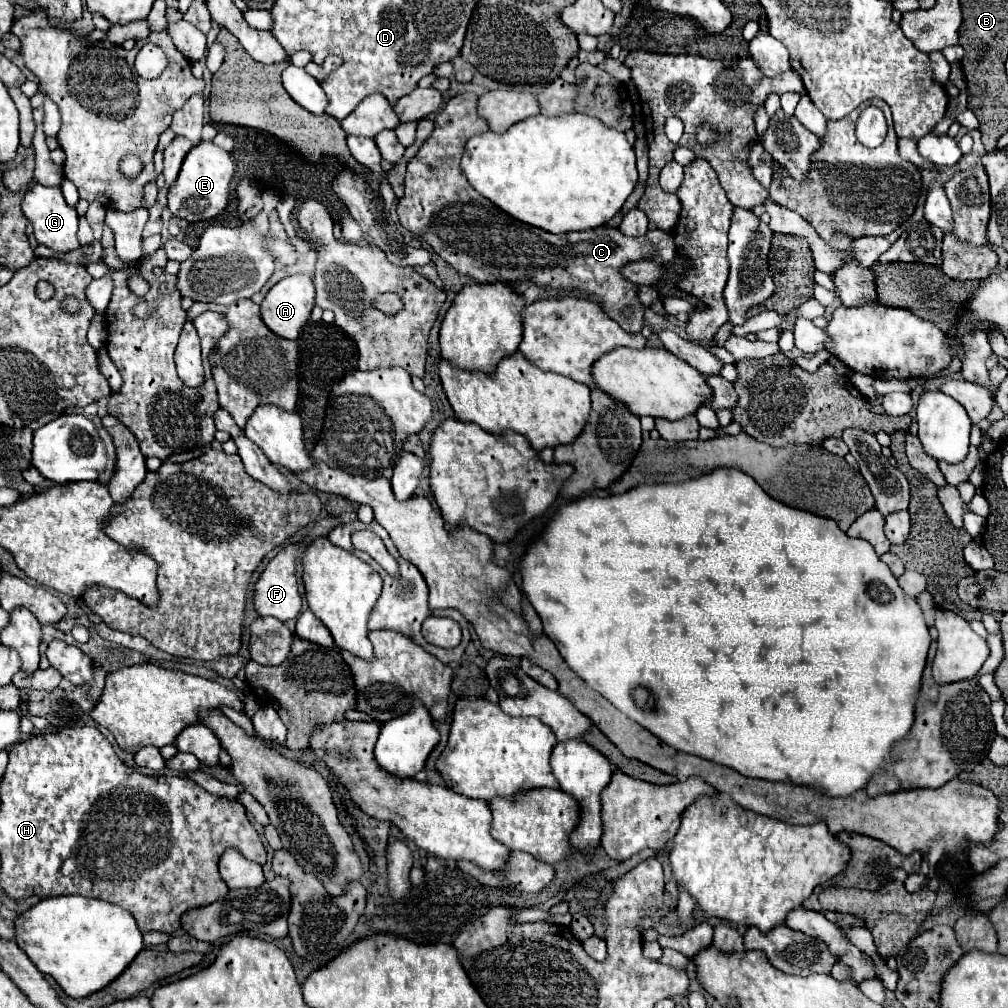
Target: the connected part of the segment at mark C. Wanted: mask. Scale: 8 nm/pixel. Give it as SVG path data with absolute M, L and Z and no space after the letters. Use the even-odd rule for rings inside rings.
M472 92L458 94L442 106L442 110L434 118L434 132L422 144L418 154L408 162L408 170L404 178L404 196L398 200L400 224L406 230L418 234L424 242L428 242L434 248L434 252L438 252L446 262L450 262L452 268L456 268L464 276L470 276L478 284L520 280L520 282L532 282L544 288L562 290L570 294L578 290L588 298L594 296L592 300L596 300L598 306L606 312L606 316L618 322L622 330L630 334L640 332L644 322L644 306L638 300L636 284L632 284L622 276L622 268L630 262L640 262L654 256L656 250L654 250L654 244L648 240L648 236L638 236L638 238L624 236L618 228L610 228L610 226L598 226L594 230L582 230L582 232L550 234L542 228L534 228L524 222L518 222L516 218L502 212L490 200L480 196L460 172L460 158L462 158L466 138L486 128L488 128L488 122L478 114L478 96ZM626 304L630 304L634 310L634 316L630 320L622 316L622 310Z

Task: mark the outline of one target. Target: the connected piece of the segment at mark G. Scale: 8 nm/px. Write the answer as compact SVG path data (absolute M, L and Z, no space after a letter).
M36 184L32 190L26 192L24 202L22 202L22 212L32 222L34 236L42 246L52 248L54 252L70 252L70 250L80 248L80 242L76 236L78 234L78 214L74 208L70 208L64 202L60 188L48 188L48 186Z

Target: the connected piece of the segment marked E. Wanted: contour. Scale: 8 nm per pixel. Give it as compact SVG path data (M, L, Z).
M200 142L194 146L184 158L182 170L178 174L178 182L168 190L168 208L174 216L184 218L188 222L210 220L218 216L230 200L230 184L234 178L236 166L232 162L232 154L216 146L214 142Z

